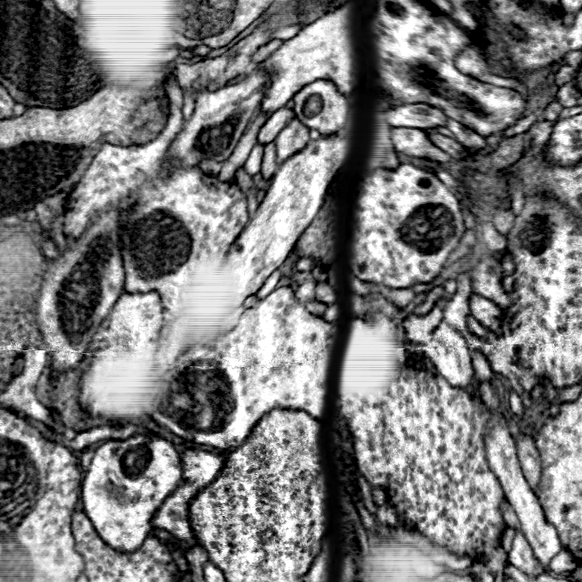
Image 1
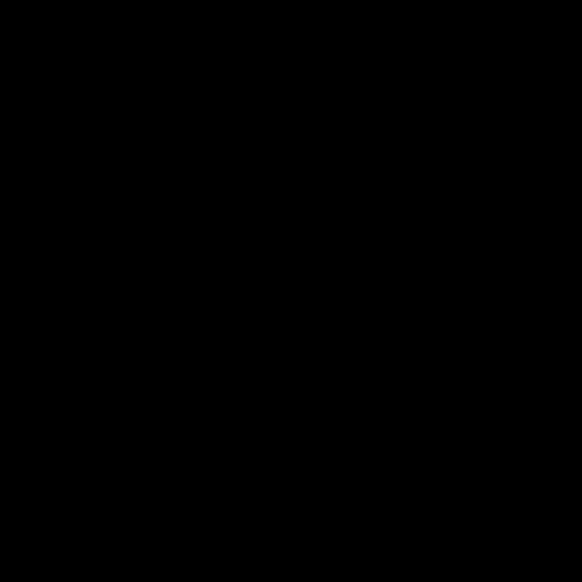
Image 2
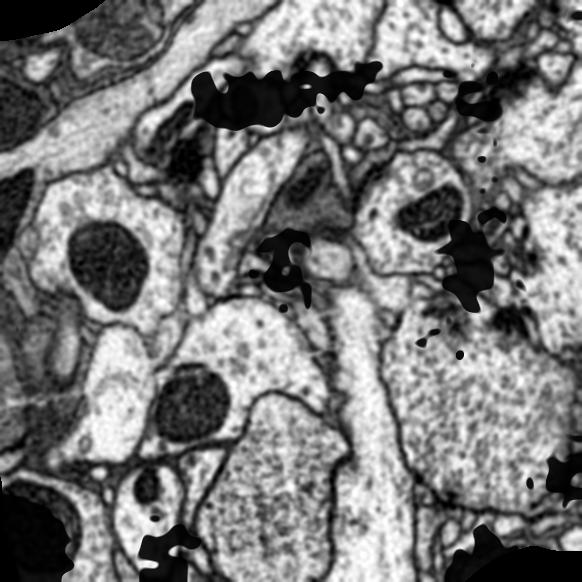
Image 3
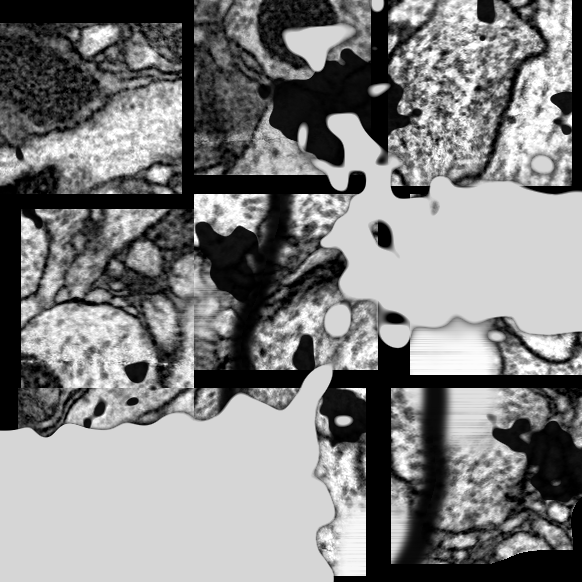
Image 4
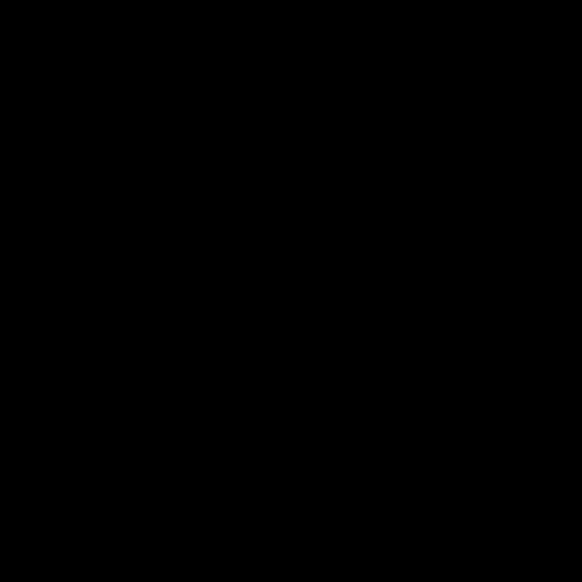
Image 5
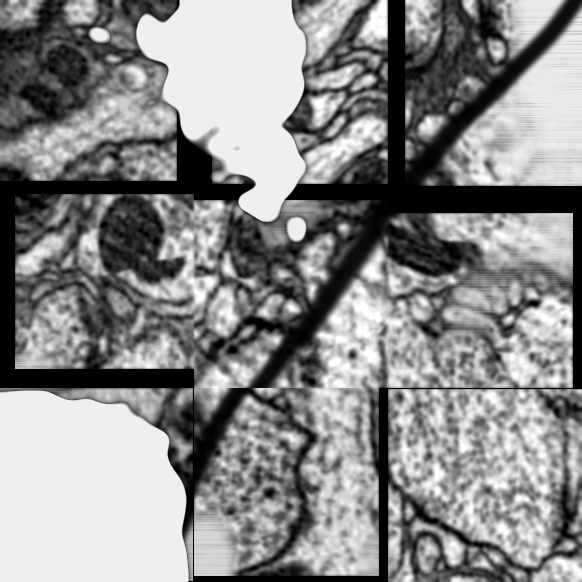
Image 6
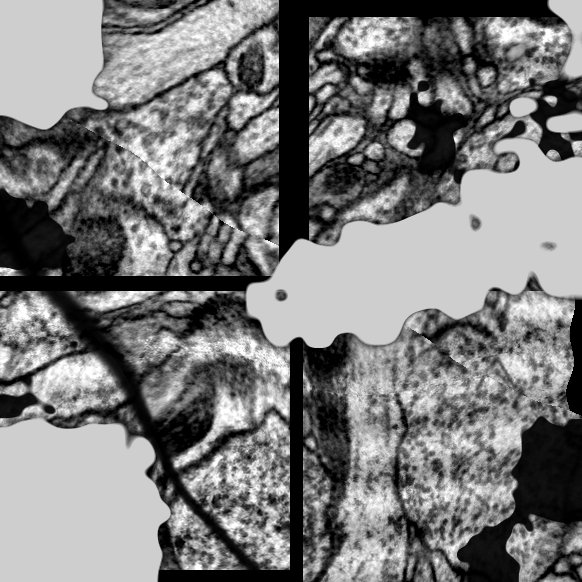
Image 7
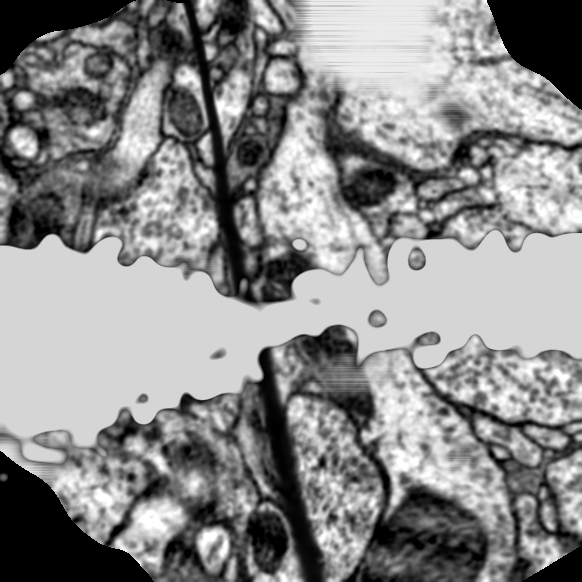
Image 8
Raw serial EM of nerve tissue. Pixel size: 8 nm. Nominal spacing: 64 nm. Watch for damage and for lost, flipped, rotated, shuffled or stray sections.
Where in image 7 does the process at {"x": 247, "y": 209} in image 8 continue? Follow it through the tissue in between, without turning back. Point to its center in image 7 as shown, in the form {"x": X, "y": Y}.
{"x": 256, "y": 211}

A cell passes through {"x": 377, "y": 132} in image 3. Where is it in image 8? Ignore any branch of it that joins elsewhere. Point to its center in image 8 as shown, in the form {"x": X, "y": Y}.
{"x": 261, "y": 107}

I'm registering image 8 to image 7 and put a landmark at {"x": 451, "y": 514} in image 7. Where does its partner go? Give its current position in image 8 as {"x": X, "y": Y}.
{"x": 512, "y": 386}

